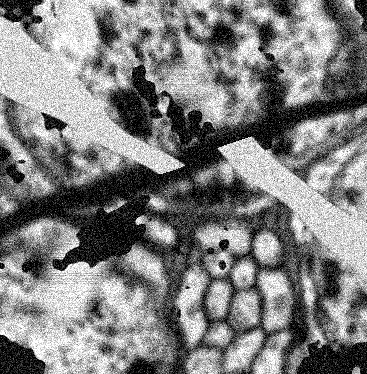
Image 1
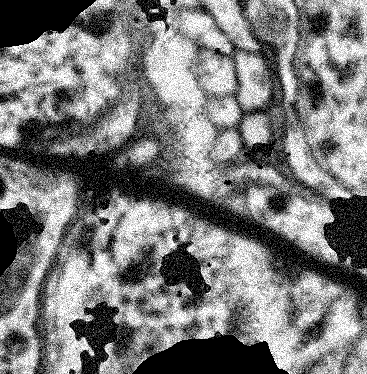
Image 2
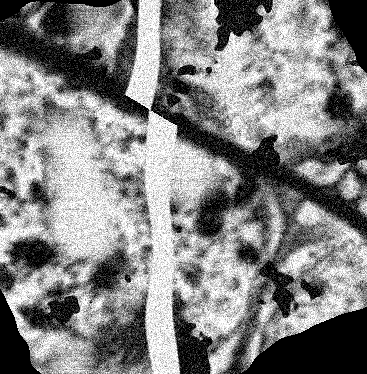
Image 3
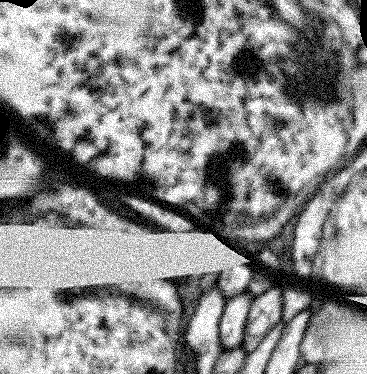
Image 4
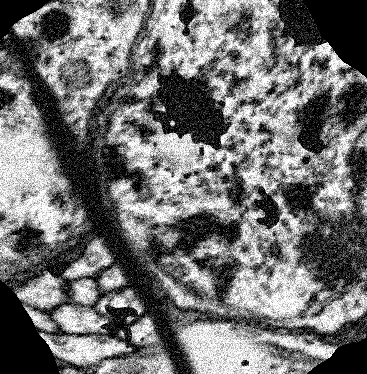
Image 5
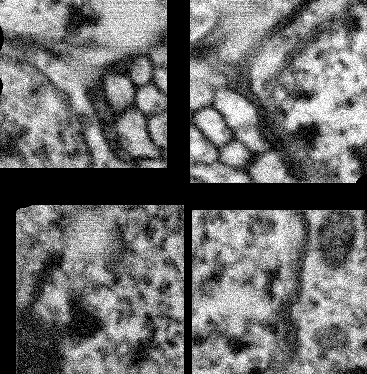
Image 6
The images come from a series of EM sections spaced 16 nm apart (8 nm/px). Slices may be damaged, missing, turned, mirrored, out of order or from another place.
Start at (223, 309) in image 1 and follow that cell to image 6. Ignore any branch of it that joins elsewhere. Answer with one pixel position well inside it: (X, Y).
(211, 124)

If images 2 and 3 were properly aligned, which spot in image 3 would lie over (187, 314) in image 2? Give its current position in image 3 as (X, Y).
(27, 193)

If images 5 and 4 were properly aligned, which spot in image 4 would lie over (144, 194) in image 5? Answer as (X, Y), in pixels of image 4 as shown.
(161, 184)

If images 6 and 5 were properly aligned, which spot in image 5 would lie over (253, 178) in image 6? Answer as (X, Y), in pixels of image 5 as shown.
(51, 302)

